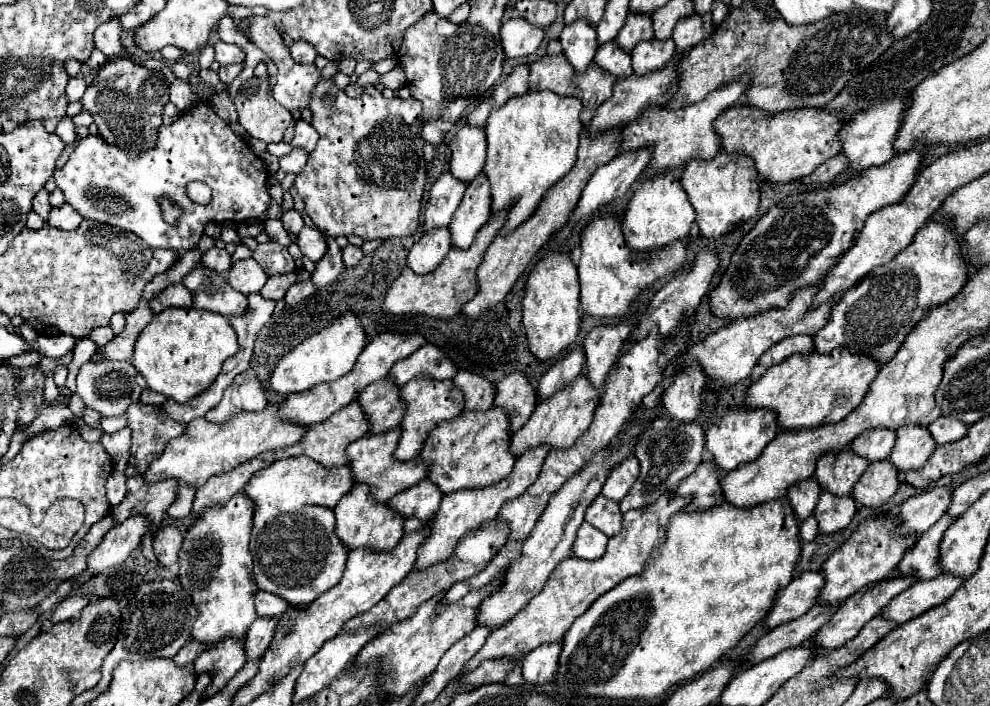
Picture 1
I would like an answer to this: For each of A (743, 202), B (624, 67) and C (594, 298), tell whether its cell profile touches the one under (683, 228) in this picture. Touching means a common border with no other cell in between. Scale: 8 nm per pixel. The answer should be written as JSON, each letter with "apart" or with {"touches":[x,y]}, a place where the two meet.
{"A":{"touches":[688,199]},"B":"apart","C":{"touches":[642,252]}}

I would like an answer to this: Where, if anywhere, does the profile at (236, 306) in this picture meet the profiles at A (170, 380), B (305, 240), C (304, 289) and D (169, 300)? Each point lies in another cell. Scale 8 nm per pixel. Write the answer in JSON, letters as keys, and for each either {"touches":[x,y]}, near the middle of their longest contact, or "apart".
{"A":{"touches":[212,311]},"B":"apart","C":"apart","D":{"touches":[189,292]}}

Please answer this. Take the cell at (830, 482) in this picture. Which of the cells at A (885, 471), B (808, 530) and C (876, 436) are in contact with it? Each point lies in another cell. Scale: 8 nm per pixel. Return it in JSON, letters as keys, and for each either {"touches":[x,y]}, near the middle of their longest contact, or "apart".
{"A":{"touches":[859,478]},"B":"apart","C":{"touches":[858,455]}}

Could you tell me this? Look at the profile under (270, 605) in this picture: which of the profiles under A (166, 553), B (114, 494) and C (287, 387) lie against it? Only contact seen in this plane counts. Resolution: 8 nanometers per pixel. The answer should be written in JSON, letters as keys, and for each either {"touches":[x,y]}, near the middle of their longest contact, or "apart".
{"A":"apart","B":"apart","C":"apart"}

